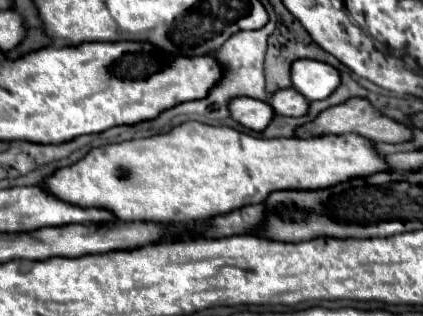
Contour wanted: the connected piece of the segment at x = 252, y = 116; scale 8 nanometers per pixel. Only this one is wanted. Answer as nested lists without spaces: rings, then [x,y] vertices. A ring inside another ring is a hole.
[[[235,98],[231,100],[229,108],[231,108],[233,120],[237,120],[241,126],[255,132],[263,132],[275,116],[273,108],[269,108],[267,102],[261,102],[255,98]]]

